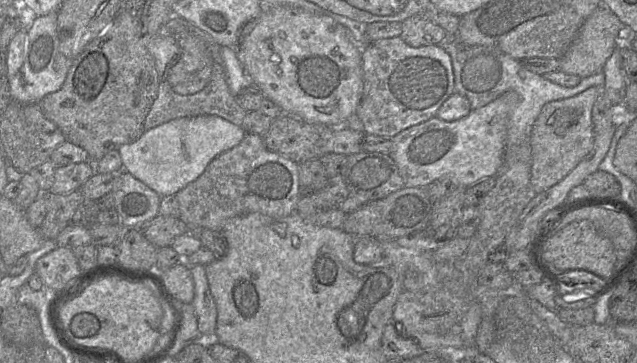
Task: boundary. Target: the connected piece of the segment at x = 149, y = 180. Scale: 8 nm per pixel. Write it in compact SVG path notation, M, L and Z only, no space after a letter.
M215 115L185 117L144 131L136 141L120 146L118 152L123 171L160 196L176 195L195 181L216 156L237 146L245 135L241 126Z

